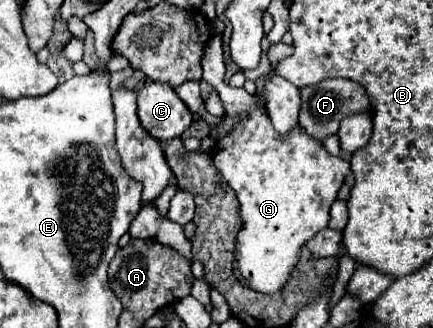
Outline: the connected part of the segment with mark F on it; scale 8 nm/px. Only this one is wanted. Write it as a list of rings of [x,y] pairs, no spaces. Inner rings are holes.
[[[324,79],[322,83],[310,85],[300,89],[300,97],[302,97],[302,105],[300,105],[300,125],[314,135],[316,139],[324,141],[328,135],[338,131],[338,123],[350,115],[350,113],[358,113],[358,111],[368,111],[370,109],[370,101],[366,91],[350,81],[350,79]]]

